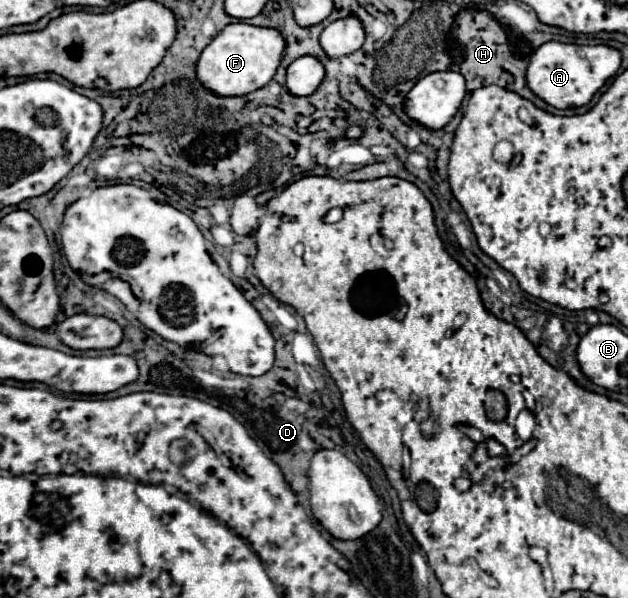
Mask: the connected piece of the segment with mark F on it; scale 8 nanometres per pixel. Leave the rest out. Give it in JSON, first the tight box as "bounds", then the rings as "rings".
{"bounds":[197,23,285,95],"rings":[[[231,23],[201,53],[197,63],[197,75],[199,81],[217,95],[247,95],[255,89],[265,87],[273,79],[277,67],[281,65],[283,51],[285,37],[279,29],[255,27],[249,23]]]}

